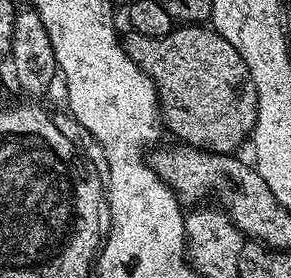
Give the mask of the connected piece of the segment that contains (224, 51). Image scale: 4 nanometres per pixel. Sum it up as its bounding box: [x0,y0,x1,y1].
[122,23,258,154]

